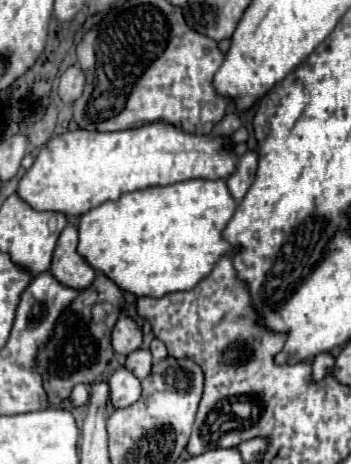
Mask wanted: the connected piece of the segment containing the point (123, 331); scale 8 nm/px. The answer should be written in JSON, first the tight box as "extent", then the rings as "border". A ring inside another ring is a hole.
{"extent":[112,317,142,355],"border":[[[120,317],[112,329],[112,349],[120,355],[130,355],[132,351],[140,349],[142,345],[142,331],[132,319]]]}

